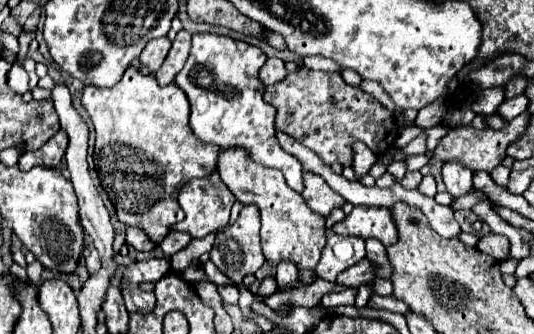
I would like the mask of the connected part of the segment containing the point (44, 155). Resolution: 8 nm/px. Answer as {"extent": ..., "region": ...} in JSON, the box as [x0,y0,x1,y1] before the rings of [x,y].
{"extent":[18,132,68,170],"region":[[[56,132],[42,148],[38,148],[36,152],[26,152],[22,154],[22,158],[18,160],[22,170],[30,170],[34,166],[48,166],[48,168],[56,168],[66,152],[66,144],[68,144],[68,136],[64,136],[64,132]]]}

